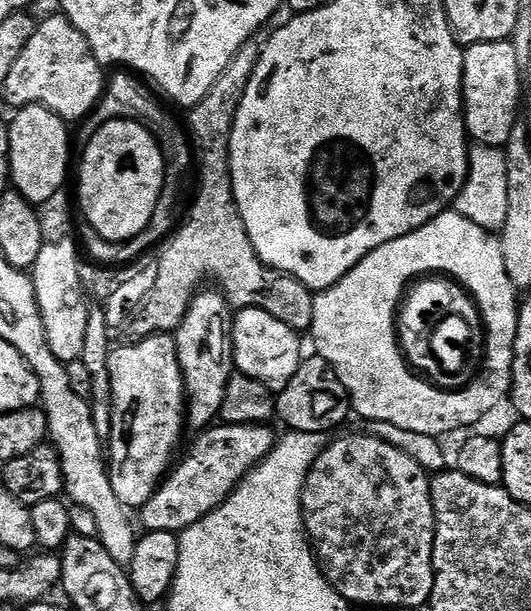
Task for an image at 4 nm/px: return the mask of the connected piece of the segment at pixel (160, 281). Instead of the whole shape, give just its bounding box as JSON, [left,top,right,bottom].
[127,38,314,343]

